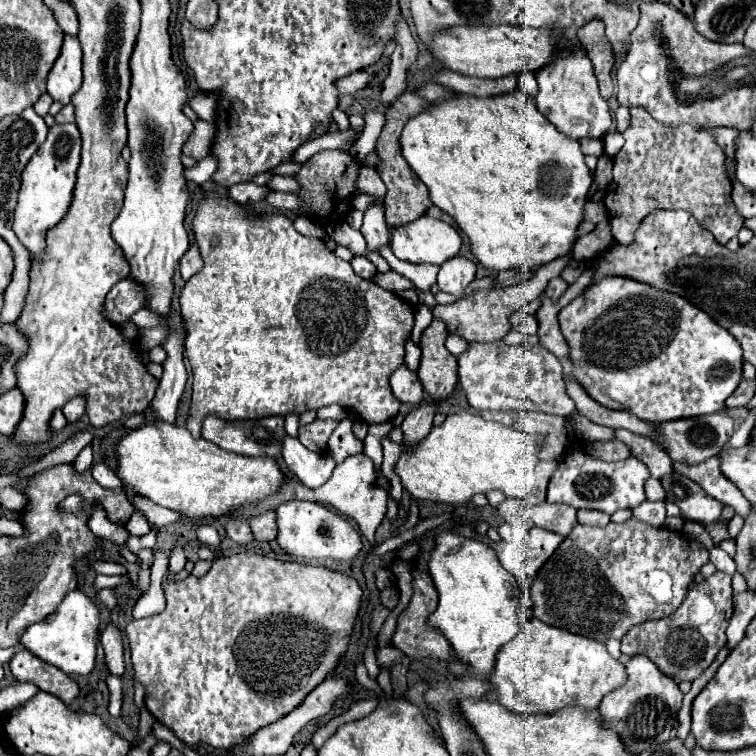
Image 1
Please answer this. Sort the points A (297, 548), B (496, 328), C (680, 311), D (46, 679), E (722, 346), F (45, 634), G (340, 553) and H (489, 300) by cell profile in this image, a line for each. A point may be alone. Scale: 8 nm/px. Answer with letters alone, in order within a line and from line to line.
A G
B H
C E
D
F

